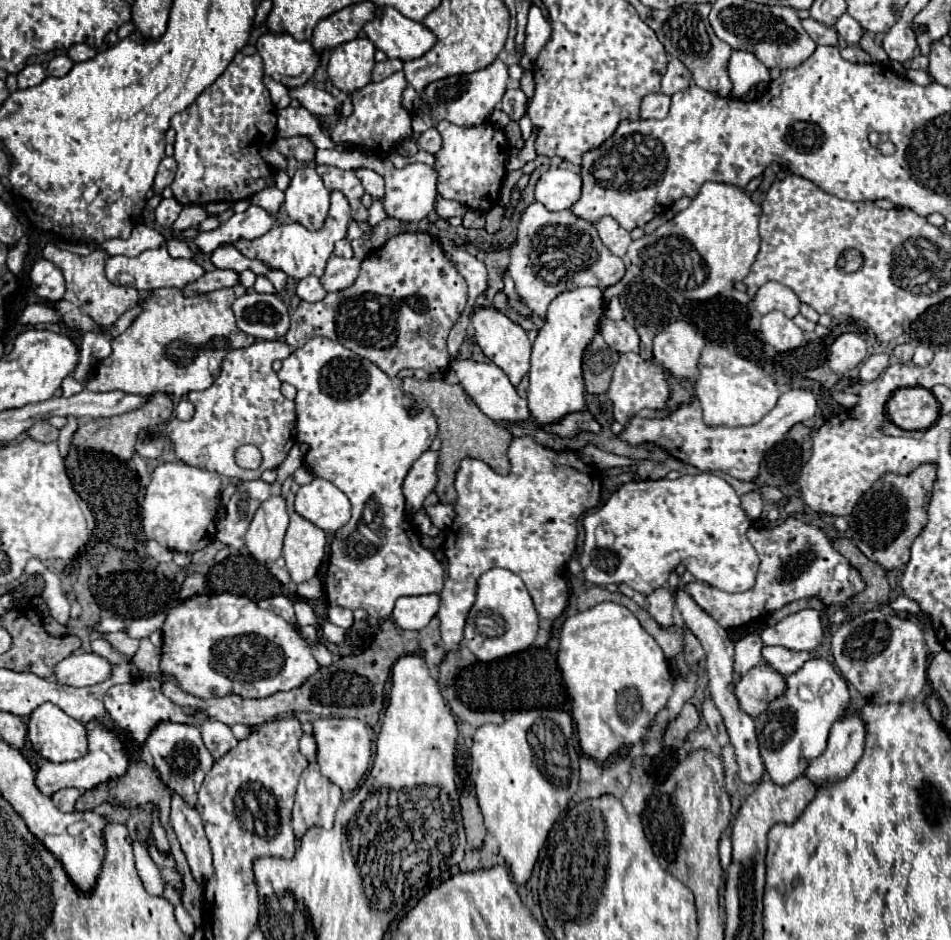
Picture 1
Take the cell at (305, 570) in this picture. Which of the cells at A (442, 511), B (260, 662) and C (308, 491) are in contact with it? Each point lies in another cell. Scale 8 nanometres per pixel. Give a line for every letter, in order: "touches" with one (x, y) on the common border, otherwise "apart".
A: apart
B: apart
C: touches (309, 521)

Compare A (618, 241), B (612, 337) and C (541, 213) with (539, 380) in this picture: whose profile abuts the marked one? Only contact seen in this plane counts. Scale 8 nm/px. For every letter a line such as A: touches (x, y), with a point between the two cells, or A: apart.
A: apart
B: touches (599, 323)
C: touches (570, 290)

